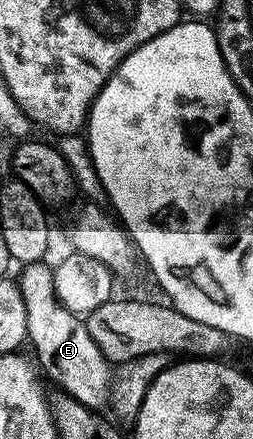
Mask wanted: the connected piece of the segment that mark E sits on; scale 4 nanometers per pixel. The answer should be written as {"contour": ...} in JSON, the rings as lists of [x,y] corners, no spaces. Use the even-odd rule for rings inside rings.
{"contour":[[[45,261],[34,262],[31,266],[22,266],[20,272],[22,275],[17,275],[16,281],[20,292],[24,296],[24,308],[28,310],[28,342],[32,347],[34,345],[34,350],[38,353],[38,358],[36,357],[37,365],[40,367],[41,373],[45,375],[47,379],[51,378],[52,381],[58,385],[57,389],[63,394],[72,396],[80,404],[84,404],[90,410],[101,411],[103,409],[102,405],[109,403],[112,398],[112,374],[110,378],[110,370],[112,370],[112,363],[104,356],[104,352],[100,352],[100,348],[96,348],[96,340],[92,340],[92,336],[88,336],[88,328],[86,327],[85,321],[80,320],[79,315],[74,314],[72,311],[66,309],[62,306],[60,300],[57,298],[57,294],[54,291],[54,271],[50,266],[46,267],[47,263]]]}

